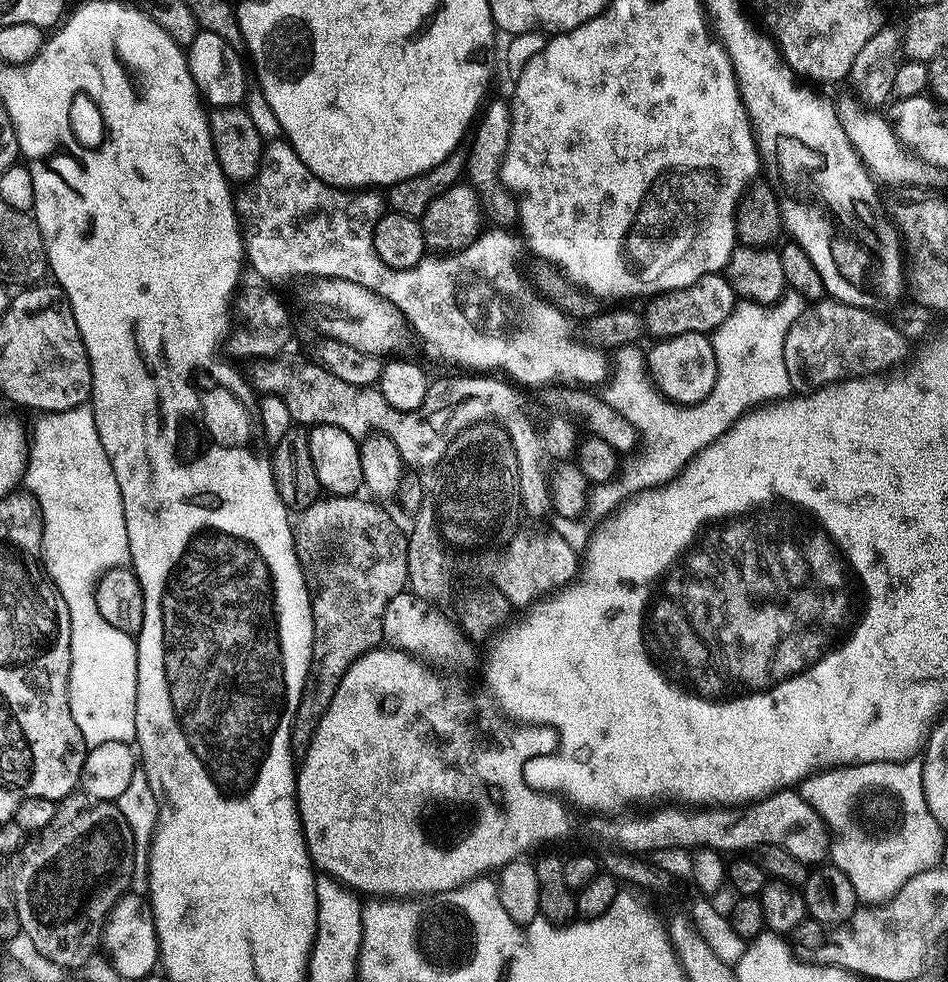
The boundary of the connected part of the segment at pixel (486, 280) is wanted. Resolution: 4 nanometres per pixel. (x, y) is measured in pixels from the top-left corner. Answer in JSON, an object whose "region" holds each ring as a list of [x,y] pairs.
{"region":[[[499,226],[488,230],[481,231],[480,235],[476,237],[474,243],[465,248],[453,251],[451,254],[428,254],[424,259],[419,260],[412,268],[400,270],[400,304],[398,310],[400,315],[404,317],[405,321],[425,340],[428,344],[433,344],[446,359],[452,364],[461,364],[461,369],[464,370],[479,370],[484,374],[500,373],[503,374],[509,381],[515,382],[517,385],[530,386],[528,384],[552,384],[559,382],[564,386],[596,386],[600,379],[603,381],[609,375],[610,364],[609,361],[604,361],[605,353],[595,346],[589,346],[587,343],[579,344],[578,341],[572,337],[573,325],[570,323],[569,317],[565,316],[563,312],[552,312],[552,304],[545,300],[541,293],[537,292],[531,283],[528,284],[520,277],[520,272],[516,269],[516,240],[511,235],[511,231],[505,230]]]}

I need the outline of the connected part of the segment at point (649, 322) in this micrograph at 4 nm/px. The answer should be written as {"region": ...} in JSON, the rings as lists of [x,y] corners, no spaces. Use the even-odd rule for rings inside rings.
{"region":[[[707,272],[702,278],[698,278],[698,282],[694,282],[690,286],[675,288],[669,292],[653,295],[645,303],[648,305],[642,308],[644,326],[649,337],[651,335],[656,336],[652,338],[667,338],[669,336],[677,336],[678,334],[686,334],[687,332],[711,334],[716,331],[718,326],[722,326],[722,322],[726,322],[726,318],[730,318],[730,314],[737,303],[737,294],[730,286],[727,275],[718,272]]]}

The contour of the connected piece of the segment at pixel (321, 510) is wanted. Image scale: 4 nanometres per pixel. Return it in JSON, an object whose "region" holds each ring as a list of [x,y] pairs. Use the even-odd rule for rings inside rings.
{"region":[[[329,495],[327,498],[315,500],[309,508],[299,512],[294,520],[292,540],[296,543],[296,556],[304,571],[304,581],[308,583],[308,593],[312,595],[314,638],[310,676],[314,684],[316,680],[316,692],[304,691],[292,723],[292,750],[296,754],[302,754],[308,749],[326,706],[330,706],[330,698],[334,698],[334,690],[338,690],[338,682],[342,682],[342,674],[346,674],[346,670],[350,670],[350,666],[362,654],[381,647],[384,640],[383,614],[386,606],[396,597],[394,590],[398,590],[400,582],[408,582],[407,566],[402,566],[407,562],[398,558],[400,554],[407,554],[407,539],[366,540],[368,536],[364,534],[364,506],[366,498],[359,495]],[[386,562],[392,562],[392,580],[386,580],[390,568]]]}

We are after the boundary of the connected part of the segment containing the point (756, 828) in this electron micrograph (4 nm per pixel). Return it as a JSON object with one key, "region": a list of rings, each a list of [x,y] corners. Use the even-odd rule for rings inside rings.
{"region":[[[791,788],[747,806],[702,808],[702,811],[694,813],[664,808],[652,814],[622,816],[617,822],[620,828],[619,847],[626,852],[652,854],[664,848],[682,848],[738,854],[741,853],[738,851],[748,848],[756,850],[766,845],[778,845],[804,864],[816,866],[823,863],[831,851],[832,840],[824,819],[821,813],[805,802],[799,791]]]}

